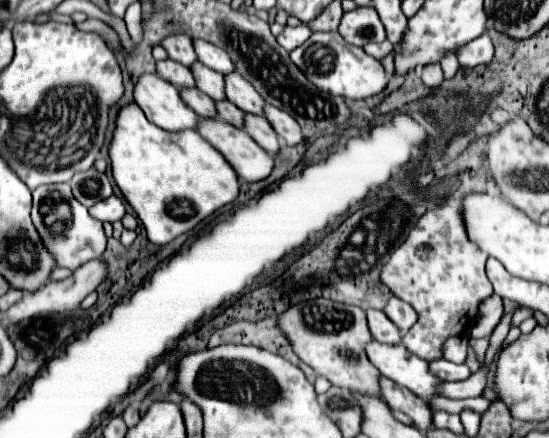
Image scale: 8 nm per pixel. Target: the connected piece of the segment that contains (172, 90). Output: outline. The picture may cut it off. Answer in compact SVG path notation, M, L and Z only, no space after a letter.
M143 74L135 84L135 102L149 122L169 132L197 130L199 116L181 100L179 90L157 74Z

